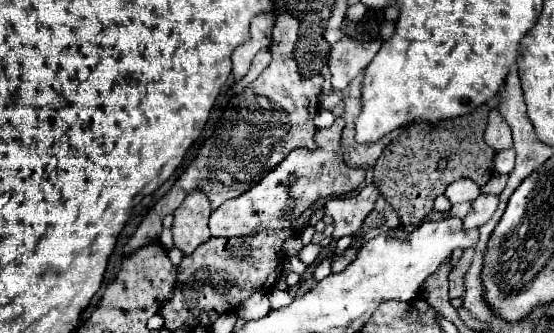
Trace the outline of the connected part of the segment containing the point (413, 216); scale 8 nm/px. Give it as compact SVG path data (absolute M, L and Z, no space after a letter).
M481 105L469 115L439 123L435 127L421 123L409 125L385 147L373 167L373 183L379 187L385 201L397 211L401 225L419 223L433 209L435 197L445 193L447 185L453 181L469 177L483 187L491 179L495 151L483 141L489 111L489 105Z

